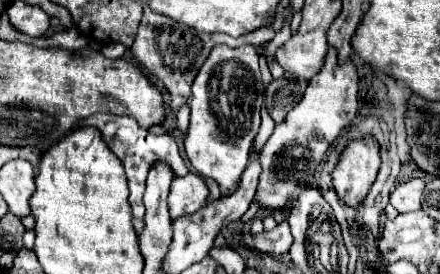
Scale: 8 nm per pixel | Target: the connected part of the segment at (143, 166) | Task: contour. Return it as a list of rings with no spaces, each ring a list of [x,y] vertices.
[[[93,114],[85,120],[79,122],[79,126],[95,126],[101,130],[103,134],[103,140],[109,144],[111,152],[115,152],[115,156],[119,158],[119,152],[123,152],[121,156],[121,162],[125,166],[125,172],[127,172],[127,182],[129,182],[129,190],[131,190],[131,196],[129,196],[129,204],[133,208],[133,216],[143,220],[145,216],[145,206],[143,206],[143,192],[145,192],[145,178],[147,178],[147,172],[151,168],[151,164],[164,163],[171,166],[171,170],[175,172],[175,176],[183,176],[187,174],[187,166],[185,166],[185,160],[179,150],[179,147],[171,134],[163,134],[163,136],[153,136],[149,134],[147,130],[139,128],[139,124],[129,118],[129,116],[113,116],[113,114]]]

